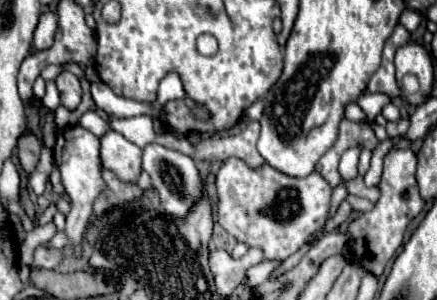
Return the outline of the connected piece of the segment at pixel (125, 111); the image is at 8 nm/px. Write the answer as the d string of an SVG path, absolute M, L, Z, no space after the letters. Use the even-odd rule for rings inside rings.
M103 82L91 84L91 98L99 110L103 110L105 114L115 116L115 118L131 118L131 116L139 116L139 114L149 114L151 118L157 118L161 106L163 106L161 102L147 106L147 104L117 96Z

